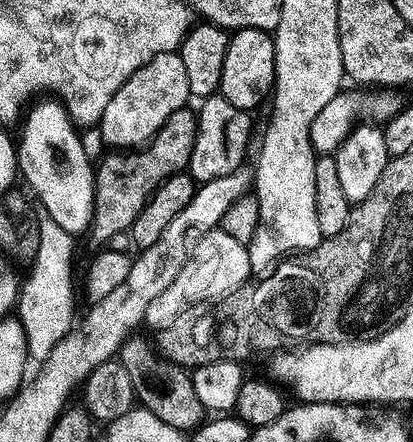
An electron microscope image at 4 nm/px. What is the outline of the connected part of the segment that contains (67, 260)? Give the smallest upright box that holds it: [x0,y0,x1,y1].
[17,210,77,363]

